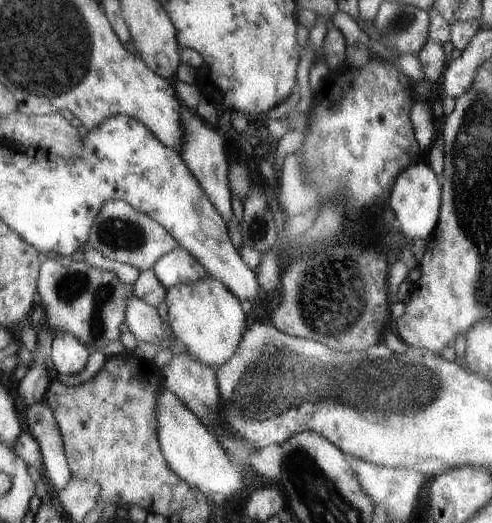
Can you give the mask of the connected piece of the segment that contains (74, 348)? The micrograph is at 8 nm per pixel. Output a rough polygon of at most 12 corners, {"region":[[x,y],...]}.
{"region":[[58,331],[55,373],[83,372],[92,350],[73,333]]}

